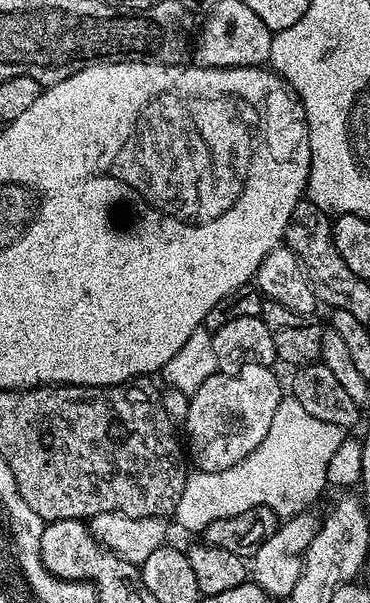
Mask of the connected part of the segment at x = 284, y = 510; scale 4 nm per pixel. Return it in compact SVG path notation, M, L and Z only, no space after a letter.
M292 396L284 397L275 410L275 418L271 418L271 427L267 429L267 438L255 446L255 450L243 462L218 472L193 470L186 475L183 494L179 494L179 506L175 513L175 521L181 528L189 532L204 533L211 522L219 522L219 518L231 518L231 514L243 514L243 510L251 510L251 506L267 506L278 518L297 516L300 512L308 512L314 506L319 494L326 489L327 466L339 450L339 446L347 439L346 429L334 423L323 422L314 415L307 414L299 402Z

